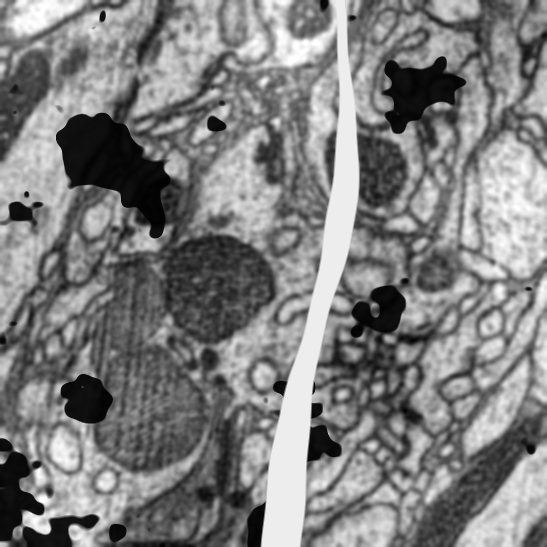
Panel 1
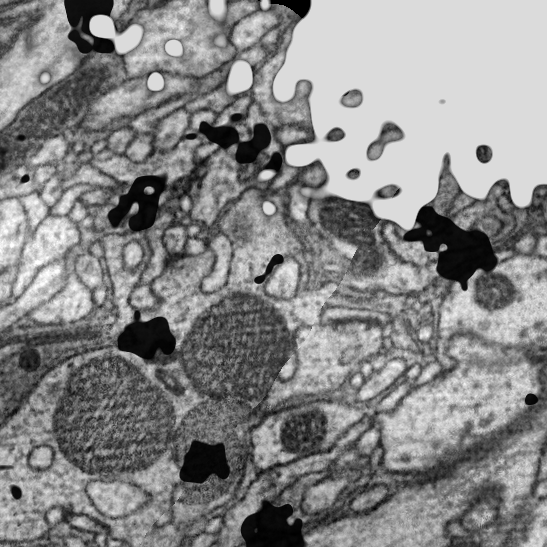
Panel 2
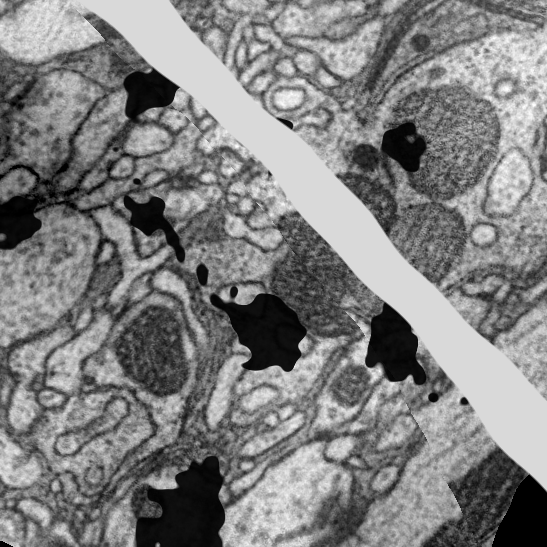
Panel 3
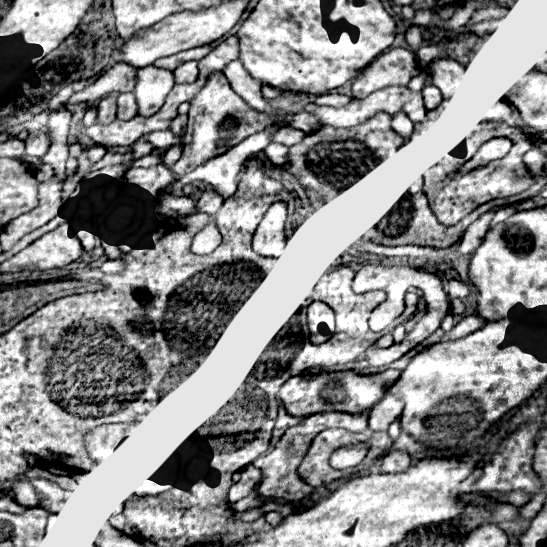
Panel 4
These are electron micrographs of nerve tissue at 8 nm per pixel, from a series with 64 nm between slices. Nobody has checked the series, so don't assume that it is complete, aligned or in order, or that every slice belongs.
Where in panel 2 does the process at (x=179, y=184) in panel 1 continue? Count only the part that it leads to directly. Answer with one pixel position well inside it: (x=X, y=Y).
(x=280, y=438)

